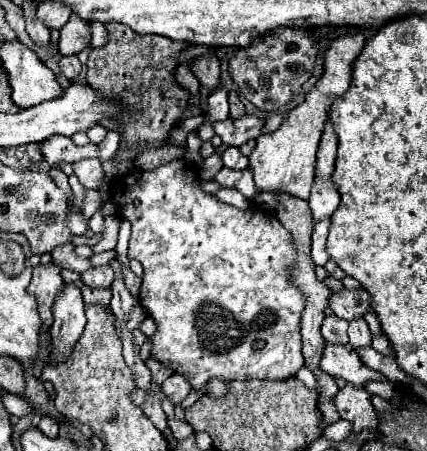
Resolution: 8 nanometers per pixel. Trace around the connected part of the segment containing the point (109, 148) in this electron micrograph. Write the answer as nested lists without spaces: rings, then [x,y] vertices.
[[[109,131],[107,137],[99,143],[99,159],[105,161],[113,161],[117,157],[119,151],[119,135],[115,131]]]

